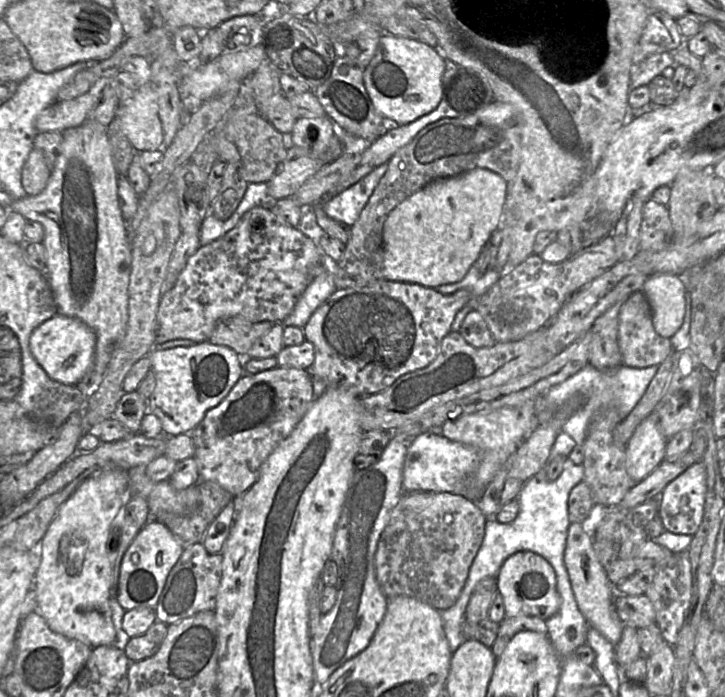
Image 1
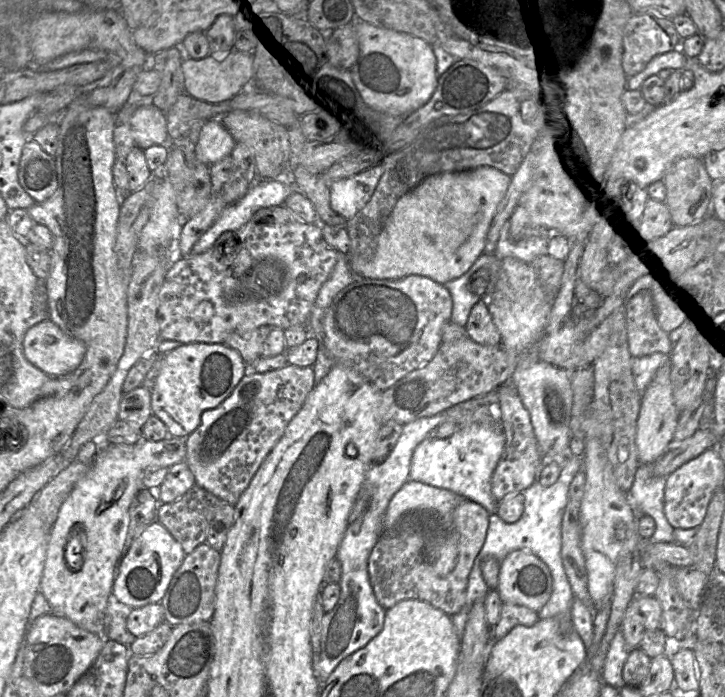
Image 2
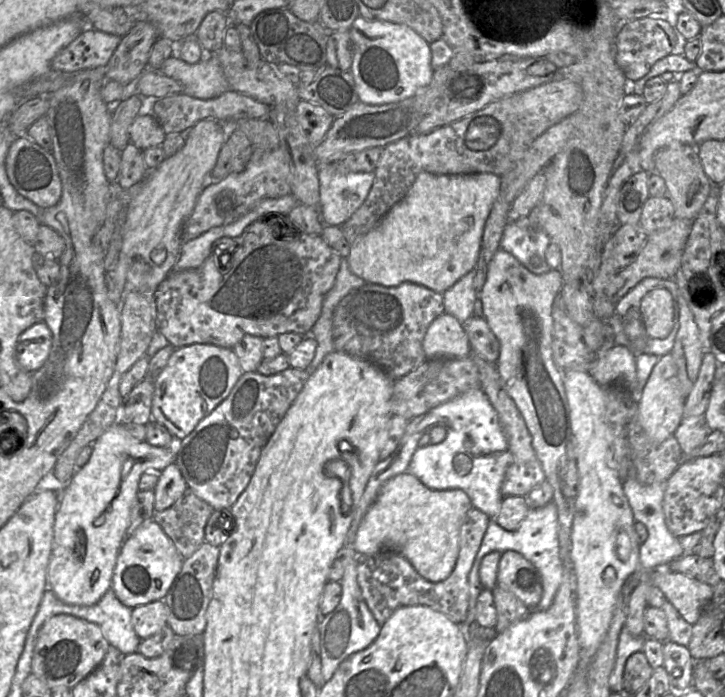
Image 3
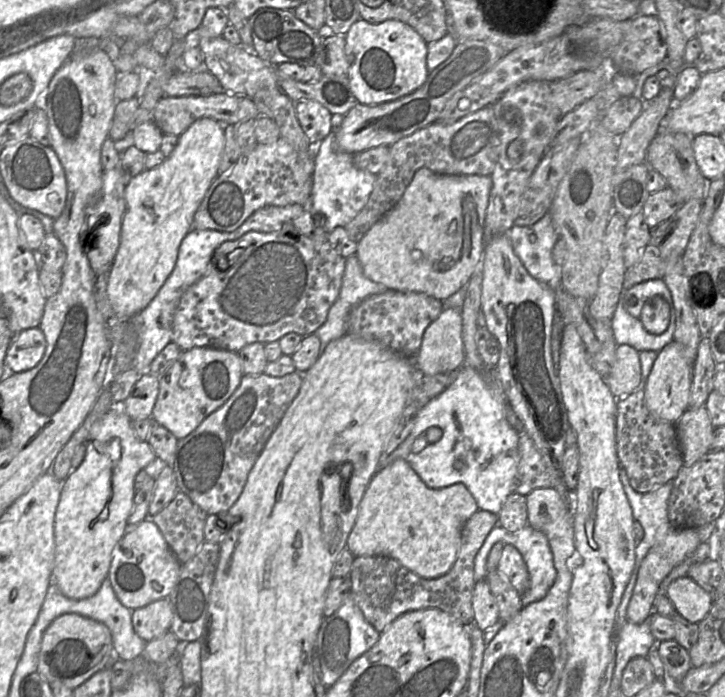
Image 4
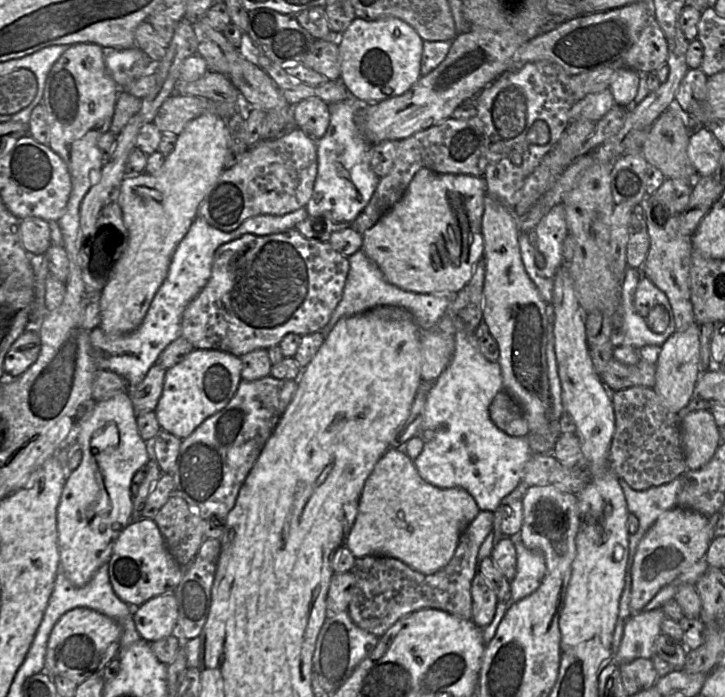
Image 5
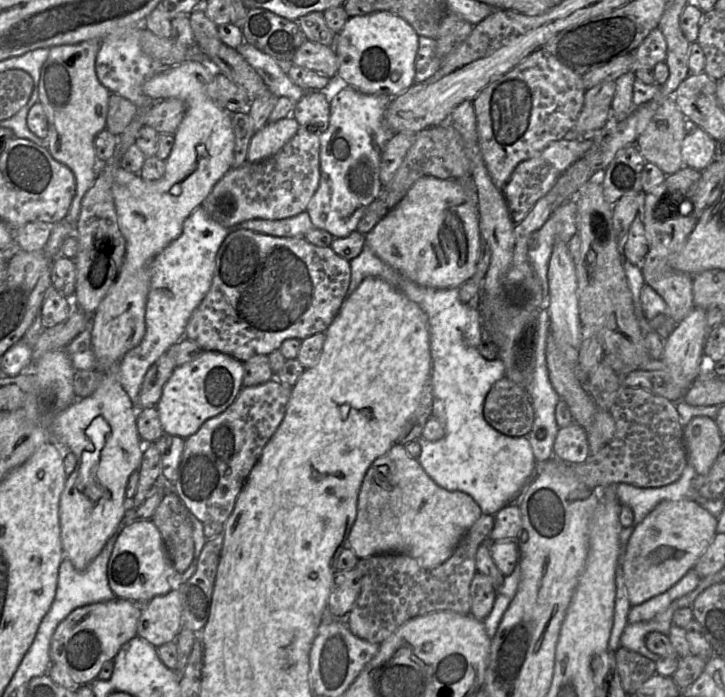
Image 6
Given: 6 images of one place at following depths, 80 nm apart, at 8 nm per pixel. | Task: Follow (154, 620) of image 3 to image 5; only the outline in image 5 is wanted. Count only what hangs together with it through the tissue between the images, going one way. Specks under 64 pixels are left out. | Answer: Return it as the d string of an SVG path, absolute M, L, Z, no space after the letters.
M175 593L155 596L133 608L136 629L149 644L177 634L178 602Z

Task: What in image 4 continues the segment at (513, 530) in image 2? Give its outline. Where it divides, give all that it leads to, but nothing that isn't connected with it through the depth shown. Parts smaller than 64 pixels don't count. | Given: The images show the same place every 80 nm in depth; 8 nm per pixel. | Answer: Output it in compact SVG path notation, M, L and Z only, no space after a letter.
M497 524L491 529L485 541L483 542L480 550L476 554L474 560L474 584L476 581L480 581L483 579L486 580L487 558L493 545L497 542L513 545L520 552L526 563L529 573L529 587L521 595L522 605L526 606L532 602L536 602L543 599L547 595L551 586L554 584L555 579L557 577L557 571L554 566L553 554L546 535L543 532L532 528L528 524L526 524L520 530L514 532L506 530L499 524Z

